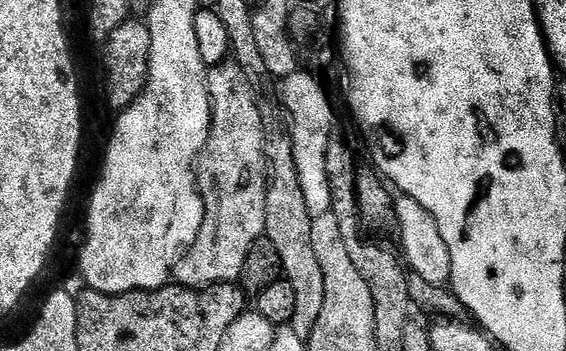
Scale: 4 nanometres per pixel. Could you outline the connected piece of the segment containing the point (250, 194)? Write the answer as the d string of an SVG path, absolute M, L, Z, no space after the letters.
M225 60L211 67L206 74L207 94L212 106L212 130L208 133L205 148L196 167L196 188L200 192L205 214L193 246L191 243L187 254L181 255L176 261L171 274L171 279L185 288L199 290L214 284L239 281L246 255L266 233L262 175L267 172L268 167L263 152L262 120L246 71L239 63L236 64L232 60Z

